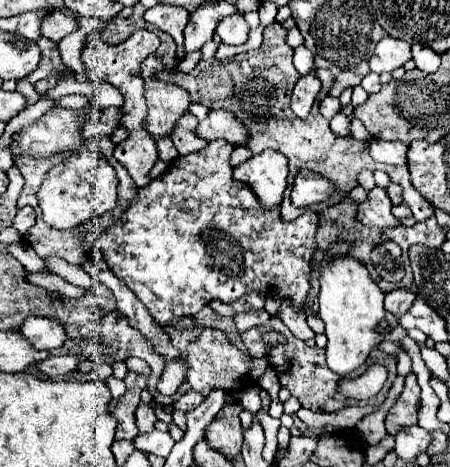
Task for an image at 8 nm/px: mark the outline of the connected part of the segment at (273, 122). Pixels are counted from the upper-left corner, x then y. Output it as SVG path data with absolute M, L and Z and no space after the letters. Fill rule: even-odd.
M275 20L273 24L269 24L267 28L269 28L269 30L263 32L263 44L261 44L259 50L243 52L243 54L237 54L237 56L227 58L227 60L217 60L217 58L213 58L213 60L201 60L201 62L197 64L197 68L191 70L191 72L187 72L187 74L177 72L177 70L161 70L161 72L155 74L155 78L157 78L157 80L163 80L163 82L175 82L175 84L183 86L183 88L191 94L193 102L205 104L209 110L225 108L225 110L237 114L243 122L247 122L249 137L245 142L235 145L236 147L245 146L251 148L253 154L259 154L259 152L263 152L263 150L268 148L275 148L277 152L281 152L281 154L287 156L287 160L289 160L289 190L287 190L287 196L283 198L283 202L281 202L280 205L280 214L283 216L283 220L295 220L297 216L303 214L303 210L295 208L295 206L291 204L291 198L289 198L289 192L291 192L291 188L293 188L293 178L295 178L295 174L297 174L299 170L303 170L303 168L309 168L309 170L313 170L313 172L317 172L317 174L321 174L321 176L325 176L325 178L329 178L329 180L333 180L333 182L337 184L337 192L333 194L333 200L327 200L327 202L323 202L321 206L315 204L315 206L311 206L309 210L319 212L323 206L333 206L333 204L337 204L341 192L349 192L349 190L353 190L353 188L357 186L357 176L359 176L361 170L371 170L371 172L373 172L373 170L383 170L383 172L387 172L387 174L391 176L391 182L395 182L395 184L399 184L399 186L403 188L403 204L413 212L413 218L415 218L417 222L423 222L423 220L431 218L431 216L433 216L433 206L431 206L425 198L421 198L421 194L419 194L419 192L415 190L415 186L411 184L407 164L403 164L403 166L387 166L387 164L377 164L377 162L373 162L373 158L369 156L369 142L361 142L361 140L355 140L355 138L351 138L351 136L337 136L337 134L329 128L329 120L321 116L321 112L319 112L319 102L317 102L317 106L311 108L311 114L309 114L307 118L297 118L297 116L291 112L291 106L289 106L289 104L291 104L291 90L293 90L291 84L295 84L295 82L301 78L301 74L295 70L295 66L293 66L293 62L291 62L291 58L293 58L293 48L285 42L285 40L287 40L287 28L283 28L281 22L277 22L277 20Z

